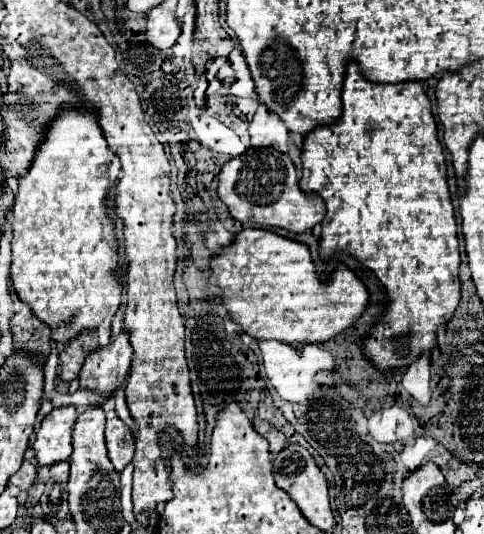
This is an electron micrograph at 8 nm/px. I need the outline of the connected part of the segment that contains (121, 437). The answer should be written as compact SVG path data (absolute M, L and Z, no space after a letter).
M107 411L107 429L105 429L105 439L107 439L107 451L113 467L121 473L133 459L135 453L135 441L131 429L117 417L115 411Z

